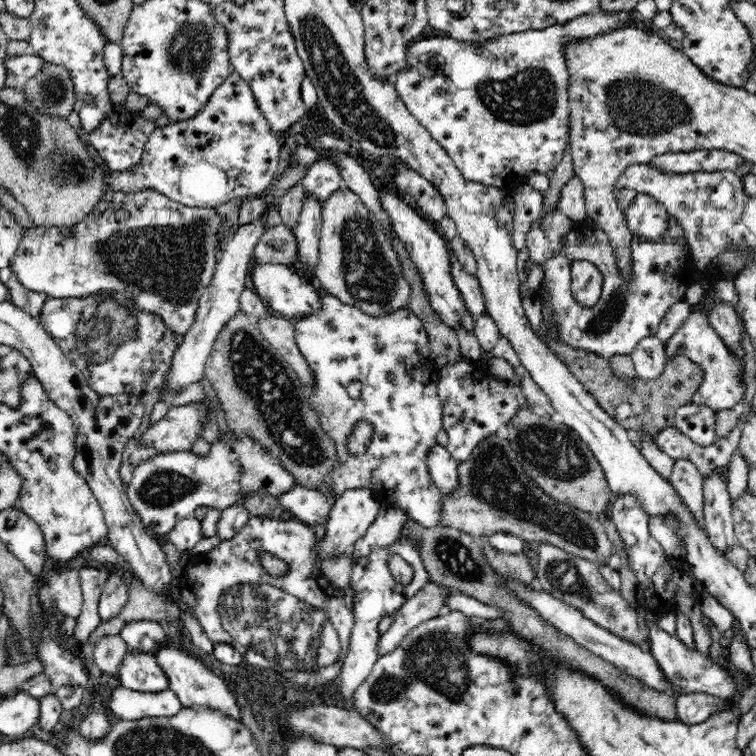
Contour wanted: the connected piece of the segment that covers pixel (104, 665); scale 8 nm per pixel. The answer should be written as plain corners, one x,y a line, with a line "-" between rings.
119,634
101,636
93,646
94,664
99,670
114,674
128,650
127,642

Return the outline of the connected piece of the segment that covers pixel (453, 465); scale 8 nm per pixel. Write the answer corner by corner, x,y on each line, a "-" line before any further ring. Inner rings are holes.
437,443
430,450
427,459
428,472
441,494
450,496
458,488
459,464
447,452
445,446

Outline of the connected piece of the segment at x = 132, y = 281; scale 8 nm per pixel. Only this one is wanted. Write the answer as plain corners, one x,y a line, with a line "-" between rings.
109,172
104,174
104,194
100,198
100,202
94,206
94,210
90,214
86,214
78,224
72,227
72,236
64,238
61,235
61,230
57,226
34,226
25,229
22,234
22,240
18,244
18,250
11,260
11,270
18,277
18,280
24,285
27,290
32,292
44,292
52,298
86,298
92,294
119,292
123,294
128,300
133,302
133,305
142,313
150,313
160,317
164,320
164,325
172,333
176,335
184,335
192,328
194,319
196,319
196,311
198,310
199,300
206,287
212,282
213,272
217,265
221,240
219,240
219,230
223,223
223,218
215,211
215,208
198,208
197,206
186,206
180,204
151,188
140,190
140,192
113,192
113,188
109,186

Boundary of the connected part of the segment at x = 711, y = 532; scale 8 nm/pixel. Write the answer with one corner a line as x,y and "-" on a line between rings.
717,469
704,476
704,521
705,532
711,543
724,555
739,543
734,534
734,521
732,521
732,501
724,478
726,471

